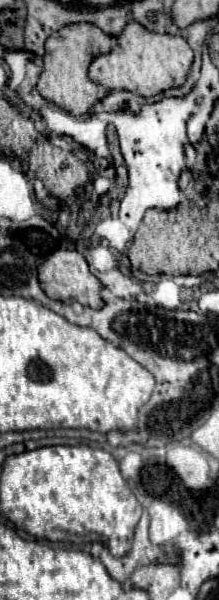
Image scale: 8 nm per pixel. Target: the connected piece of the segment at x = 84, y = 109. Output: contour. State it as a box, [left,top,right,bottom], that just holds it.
[38,22,114,114]

